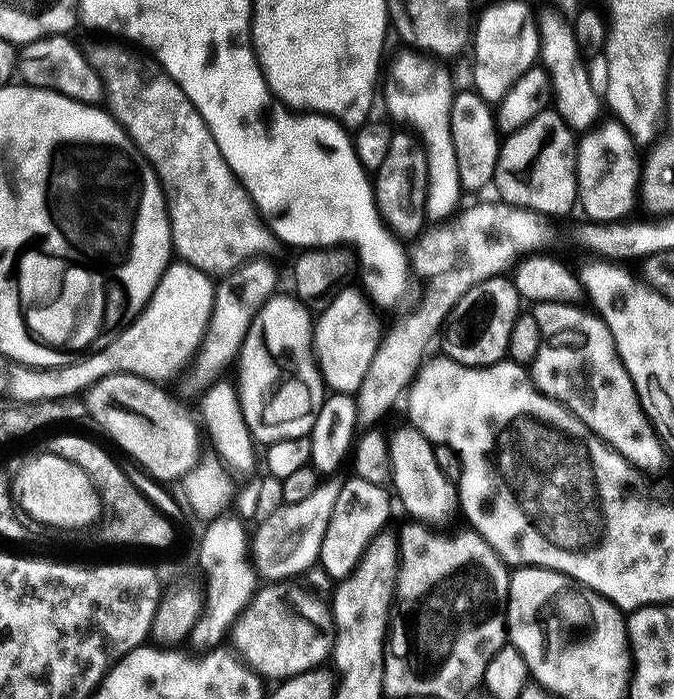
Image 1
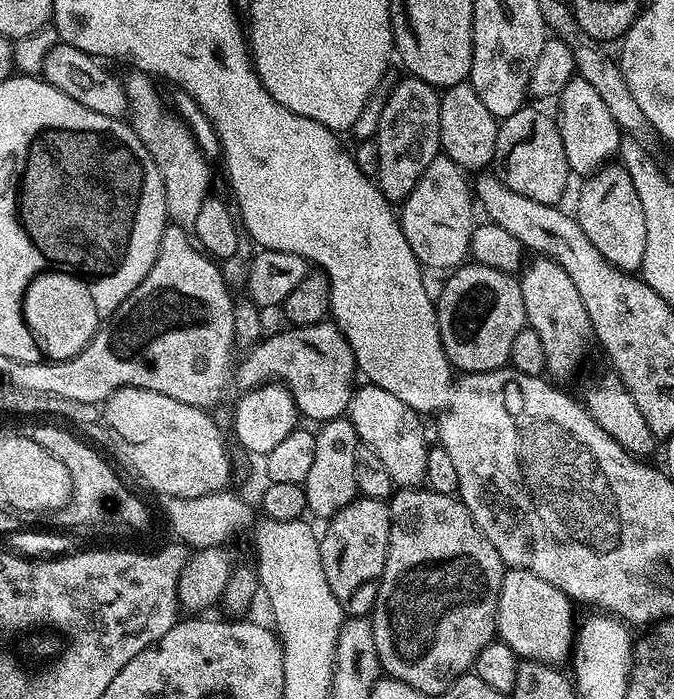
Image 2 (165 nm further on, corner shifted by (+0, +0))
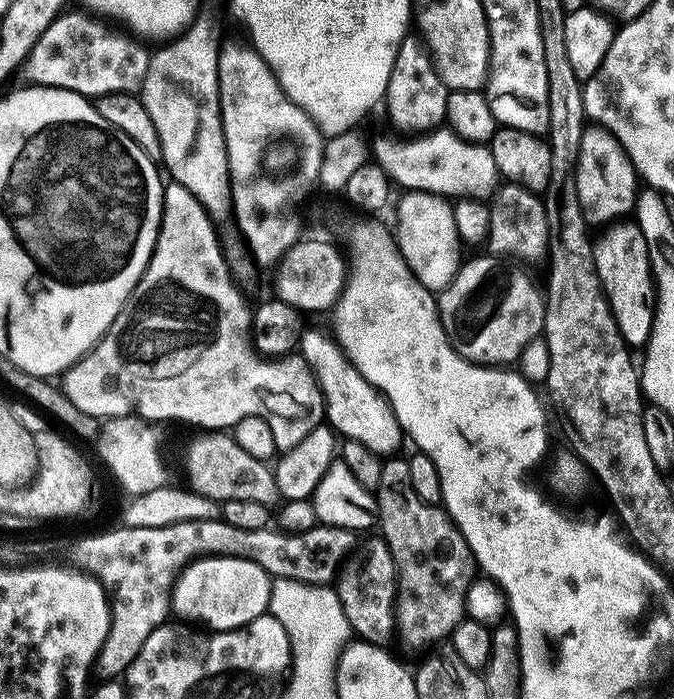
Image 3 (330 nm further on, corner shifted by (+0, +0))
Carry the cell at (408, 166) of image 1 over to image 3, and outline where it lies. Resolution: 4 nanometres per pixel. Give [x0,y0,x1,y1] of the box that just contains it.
[383,35,449,134]

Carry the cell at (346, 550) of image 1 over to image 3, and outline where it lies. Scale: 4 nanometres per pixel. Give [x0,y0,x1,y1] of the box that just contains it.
[334,534,396,645]

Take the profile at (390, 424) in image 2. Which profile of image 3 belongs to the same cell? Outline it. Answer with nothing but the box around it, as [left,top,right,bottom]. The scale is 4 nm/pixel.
[298,331,402,458]

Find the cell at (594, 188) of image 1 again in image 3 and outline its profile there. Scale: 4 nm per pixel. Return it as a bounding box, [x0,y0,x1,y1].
[592,222,656,349]

